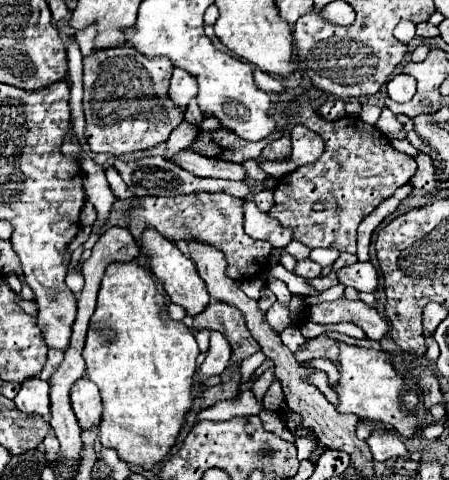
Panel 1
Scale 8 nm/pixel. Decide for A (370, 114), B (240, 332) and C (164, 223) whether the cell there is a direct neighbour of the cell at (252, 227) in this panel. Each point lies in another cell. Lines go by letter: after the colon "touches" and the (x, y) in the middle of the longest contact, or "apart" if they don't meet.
A: apart
B: apart
C: touches (250, 235)

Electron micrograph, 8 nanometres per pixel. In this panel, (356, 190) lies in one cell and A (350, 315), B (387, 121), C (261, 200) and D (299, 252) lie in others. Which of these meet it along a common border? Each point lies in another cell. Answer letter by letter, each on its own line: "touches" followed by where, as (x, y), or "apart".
A: apart
B: touches (380, 130)
C: touches (274, 200)
D: touches (302, 243)

